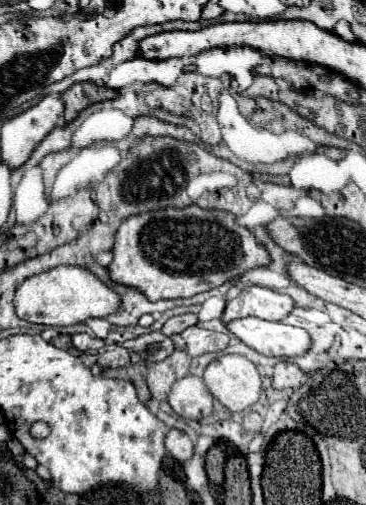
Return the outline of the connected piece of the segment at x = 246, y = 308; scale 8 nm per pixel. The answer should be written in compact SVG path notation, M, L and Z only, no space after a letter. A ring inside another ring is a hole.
M247 286L235 298L227 302L223 322L231 322L245 316L257 316L263 320L283 320L293 310L293 300L287 294L275 292L263 286Z

